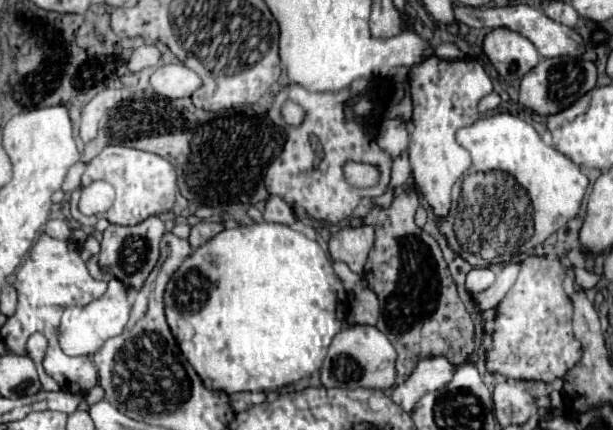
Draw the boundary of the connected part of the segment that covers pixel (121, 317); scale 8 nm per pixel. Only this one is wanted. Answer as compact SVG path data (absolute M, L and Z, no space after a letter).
M111 279L105 295L85 307L67 307L61 319L59 343L63 353L67 355L93 355L107 339L121 335L129 319L129 303L127 303L127 287L121 281Z

